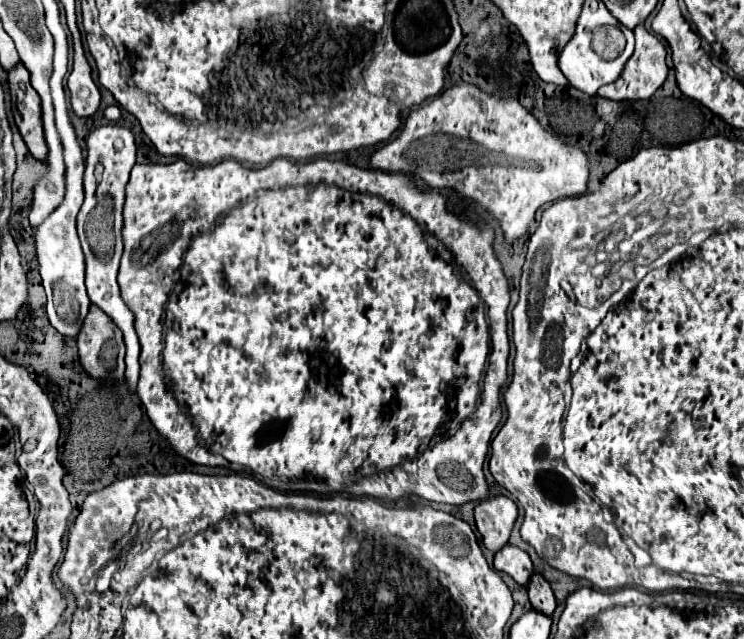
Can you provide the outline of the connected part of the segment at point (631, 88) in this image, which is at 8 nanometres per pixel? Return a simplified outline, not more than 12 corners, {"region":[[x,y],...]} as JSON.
{"region":[[635,27],[621,77],[597,91],[611,101],[649,99],[667,79],[665,45]]}

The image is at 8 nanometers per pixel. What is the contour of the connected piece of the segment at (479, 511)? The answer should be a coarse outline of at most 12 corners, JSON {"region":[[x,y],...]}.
{"region":[[503,495],[475,507],[483,545],[497,553],[509,541],[517,505]]}

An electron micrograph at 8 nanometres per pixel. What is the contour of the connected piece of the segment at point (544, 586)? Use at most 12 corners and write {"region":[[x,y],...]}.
{"region":[[539,573],[531,577],[531,609],[549,617],[555,597]]}

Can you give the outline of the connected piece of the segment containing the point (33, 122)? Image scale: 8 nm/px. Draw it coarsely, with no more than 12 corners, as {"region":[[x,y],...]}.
{"region":[[25,65],[9,71],[15,125],[45,163],[41,99]]}

